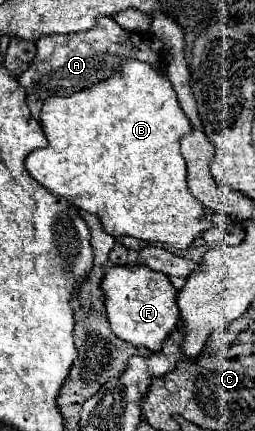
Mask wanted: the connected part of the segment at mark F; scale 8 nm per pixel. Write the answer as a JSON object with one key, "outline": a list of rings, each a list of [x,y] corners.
{"outline":[[[108,266],[100,288],[104,292],[104,312],[112,332],[134,346],[144,346],[152,352],[162,350],[164,340],[176,330],[180,320],[176,290],[168,276],[146,266]]]}

